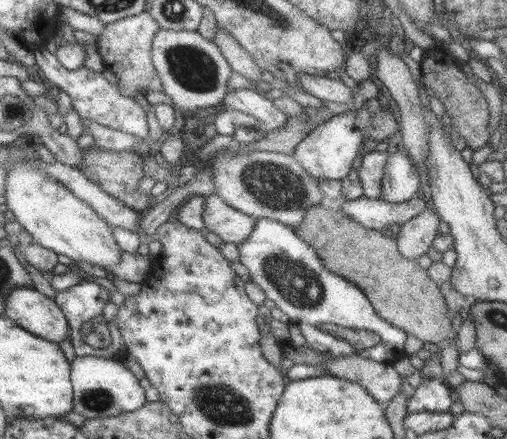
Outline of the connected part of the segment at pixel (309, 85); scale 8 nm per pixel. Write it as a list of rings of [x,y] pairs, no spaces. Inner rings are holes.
[[[299,74],[297,79],[303,91],[320,101],[346,104],[352,100],[351,90],[341,80],[311,74]]]

